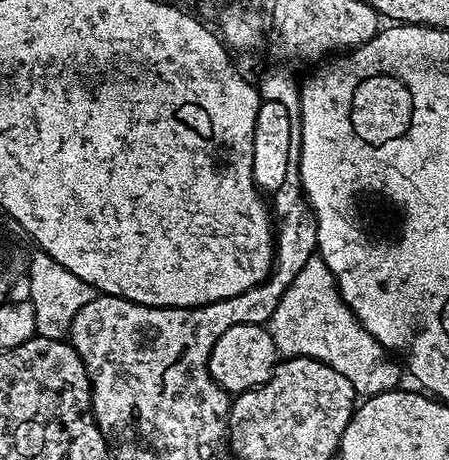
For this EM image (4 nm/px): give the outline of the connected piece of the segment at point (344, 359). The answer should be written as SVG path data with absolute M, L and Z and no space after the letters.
M312 256L305 260L305 268L297 272L297 280L281 296L273 312L269 329L276 351L284 359L312 358L329 364L333 372L341 372L349 384L353 384L356 395L370 396L393 390L400 385L399 366L390 362L388 351L360 322L339 294L333 272L325 260Z

